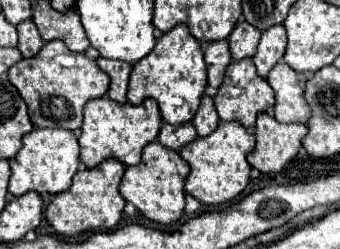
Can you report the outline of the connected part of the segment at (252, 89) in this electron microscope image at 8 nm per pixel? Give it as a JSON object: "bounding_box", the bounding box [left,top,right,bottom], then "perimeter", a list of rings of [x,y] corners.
{"bounding_box":[215,58,275,128],"perimeter":[[[251,58],[233,60],[227,66],[223,84],[219,86],[219,90],[215,94],[215,108],[217,108],[219,118],[221,120],[239,120],[247,128],[253,128],[255,126],[255,120],[257,120],[257,114],[259,112],[265,112],[265,110],[271,110],[273,108],[273,102],[275,102],[273,90],[269,86],[269,82],[257,74],[255,64],[253,64]]]}

